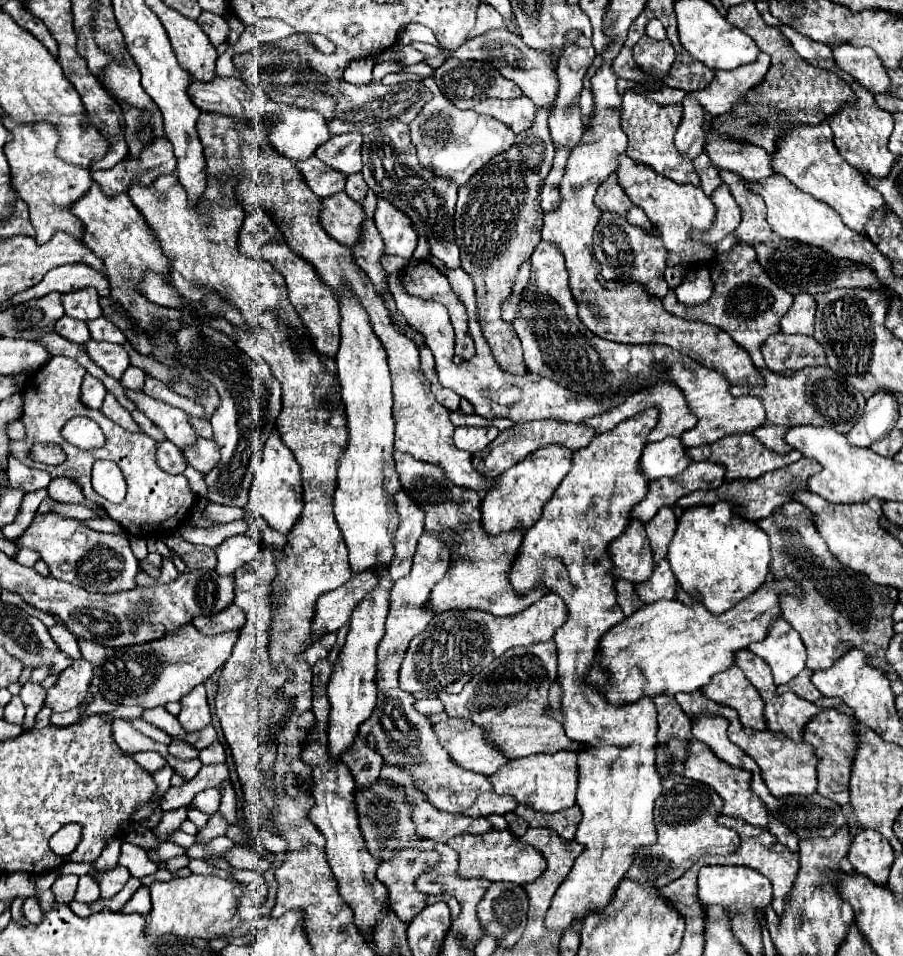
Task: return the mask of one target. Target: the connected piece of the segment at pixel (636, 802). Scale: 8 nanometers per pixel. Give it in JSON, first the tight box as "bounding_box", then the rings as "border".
{"bounding_box":[512,409,662,931],"border":[[[658,409],[642,411],[614,429],[598,433],[586,447],[576,449],[572,457],[572,469],[562,479],[550,503],[544,505],[542,517],[530,529],[526,529],[524,543],[512,565],[512,585],[518,593],[526,593],[538,583],[544,583],[552,593],[558,593],[568,605],[568,621],[556,631],[554,643],[558,651],[558,685],[562,689],[560,711],[564,717],[566,735],[574,741],[588,745],[586,751],[578,753],[578,793],[576,803],[582,809],[582,821],[576,831],[576,841],[584,843],[582,855],[576,859],[568,879],[558,887],[552,905],[546,913],[544,925],[548,931],[568,931],[586,915],[604,911],[616,897],[618,885],[634,863],[634,857],[640,847],[654,845],[656,827],[652,819],[652,807],[658,795],[662,793],[660,775],[656,771],[656,731],[658,731],[658,711],[650,697],[642,697],[626,705],[610,705],[602,689],[584,681],[590,669],[596,665],[600,651],[600,639],[606,635],[610,625],[618,625],[626,619],[618,601],[616,601],[616,577],[612,571],[612,561],[608,559],[608,545],[618,539],[630,521],[630,511],[640,503],[648,493],[648,479],[642,473],[640,457],[648,443],[648,433],[658,423]]]}

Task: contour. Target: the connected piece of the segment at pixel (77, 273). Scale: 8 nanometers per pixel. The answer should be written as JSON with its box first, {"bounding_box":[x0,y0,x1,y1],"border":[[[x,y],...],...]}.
{"bounding_box":[8,263,110,307],"border":[[[74,263],[74,265],[62,265],[62,267],[56,267],[54,271],[48,271],[38,285],[34,285],[22,293],[16,293],[10,299],[8,307],[16,307],[30,299],[44,297],[52,291],[70,293],[70,291],[76,291],[82,287],[94,287],[102,297],[110,295],[110,287],[108,287],[106,279],[102,279],[102,275],[98,275],[98,271],[90,271],[90,267],[86,267],[82,263]]]}

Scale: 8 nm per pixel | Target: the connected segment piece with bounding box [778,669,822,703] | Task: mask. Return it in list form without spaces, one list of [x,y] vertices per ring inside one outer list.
[[[804,669],[798,677],[794,677],[790,683],[786,683],[786,685],[780,685],[778,687],[778,693],[786,693],[786,691],[794,691],[798,697],[802,697],[802,699],[806,699],[806,701],[812,701],[812,703],[816,703],[820,697],[822,697],[822,693],[814,687],[814,683],[812,683],[812,671],[810,669]]]

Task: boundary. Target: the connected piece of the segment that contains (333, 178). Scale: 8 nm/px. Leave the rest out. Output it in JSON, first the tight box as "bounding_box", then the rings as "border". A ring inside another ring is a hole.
{"bounding_box":[296,155,346,199],"border":[[[316,155],[304,159],[304,161],[298,161],[296,167],[302,171],[308,187],[322,199],[338,193],[344,189],[344,183],[346,183],[346,173],[338,171],[338,169],[328,169],[324,167]]]}

